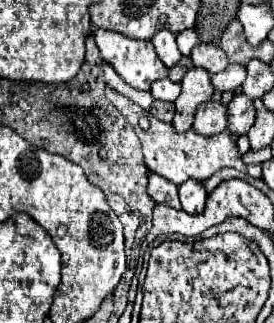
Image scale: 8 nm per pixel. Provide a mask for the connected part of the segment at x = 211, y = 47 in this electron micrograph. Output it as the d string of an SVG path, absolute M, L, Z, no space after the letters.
M198 44L192 50L190 58L192 58L194 66L200 66L200 68L208 70L210 74L222 72L228 66L224 50L220 46L216 46L216 44Z

